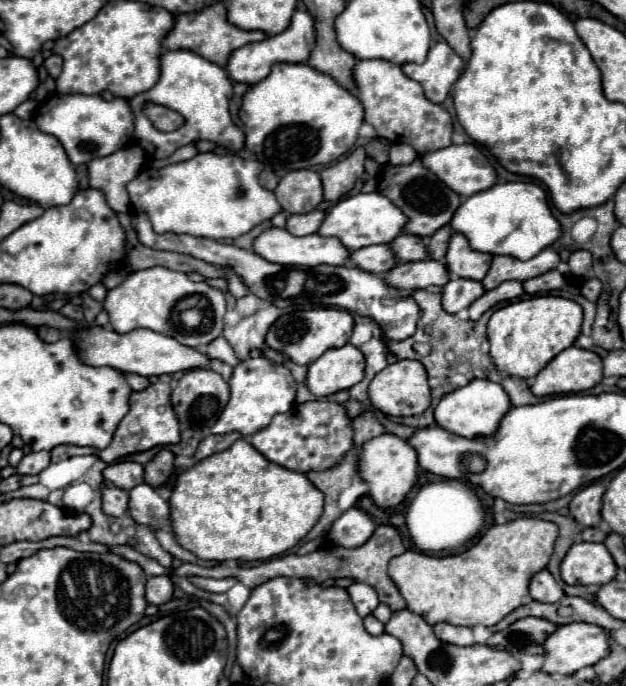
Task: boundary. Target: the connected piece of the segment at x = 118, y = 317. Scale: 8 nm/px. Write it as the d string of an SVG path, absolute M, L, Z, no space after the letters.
M154 266L154 268L132 272L122 284L108 290L102 306L110 316L112 328L120 334L126 334L126 332L136 330L136 328L150 328L154 332L174 336L172 334L172 324L170 324L172 308L176 306L176 302L180 298L186 298L186 296L192 296L192 294L204 294L210 300L212 310L214 310L216 334L200 334L200 346L204 346L204 344L212 342L216 336L220 336L220 320L226 312L224 292L210 288L206 282L192 282L184 272L174 272L174 270L164 268L164 266Z

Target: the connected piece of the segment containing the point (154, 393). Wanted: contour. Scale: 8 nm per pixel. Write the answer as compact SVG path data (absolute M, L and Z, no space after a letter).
M160 376L146 390L130 394L130 410L120 420L110 446L106 446L104 450L98 450L98 448L82 448L82 446L64 444L64 446L56 446L50 450L50 460L60 462L70 456L94 454L100 460L104 460L106 464L112 464L114 460L118 460L122 456L128 456L134 452L144 452L154 446L168 446L168 444L178 444L178 442L180 442L180 428L178 428L178 418L176 418L172 404L170 404L170 376Z

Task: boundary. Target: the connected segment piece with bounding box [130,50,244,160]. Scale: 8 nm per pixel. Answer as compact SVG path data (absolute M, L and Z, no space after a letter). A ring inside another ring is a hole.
M166 50L160 56L160 80L154 88L136 94L130 98L130 108L134 114L134 138L137 144L152 158L152 160L166 160L172 156L180 146L196 142L196 140L210 140L232 150L244 146L244 134L238 130L230 118L228 102L232 96L232 80L224 74L224 68L200 58L196 52L190 50ZM146 102L162 104L170 110L176 110L184 116L185 124L182 128L171 132L156 130L142 108Z

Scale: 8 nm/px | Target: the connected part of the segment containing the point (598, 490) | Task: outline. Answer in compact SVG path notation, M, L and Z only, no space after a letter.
M594 482L582 490L576 492L576 496L570 502L570 516L582 524L582 526L598 526L600 524L600 502L606 486L600 482Z

